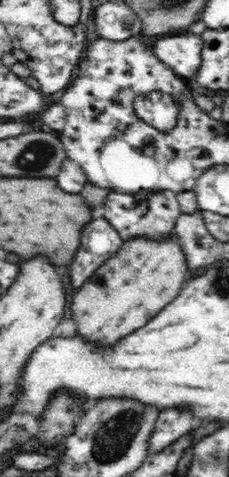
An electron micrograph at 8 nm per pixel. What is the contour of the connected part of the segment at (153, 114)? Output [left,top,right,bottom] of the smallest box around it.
[134,91,179,131]

